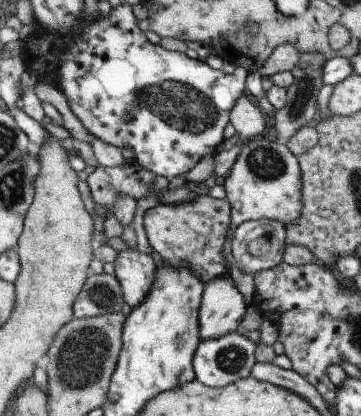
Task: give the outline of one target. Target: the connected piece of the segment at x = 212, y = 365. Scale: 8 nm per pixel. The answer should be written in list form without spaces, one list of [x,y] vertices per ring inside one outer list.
[[[237,331],[216,337],[216,339],[201,341],[193,363],[197,379],[202,381],[204,385],[210,385],[210,387],[226,387],[230,383],[236,383],[252,376],[254,365],[258,363],[256,349],[258,349],[259,344],[250,341]]]

